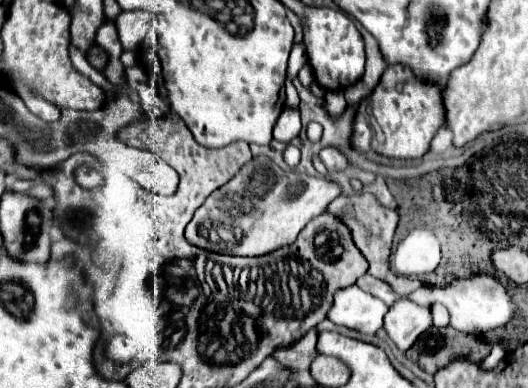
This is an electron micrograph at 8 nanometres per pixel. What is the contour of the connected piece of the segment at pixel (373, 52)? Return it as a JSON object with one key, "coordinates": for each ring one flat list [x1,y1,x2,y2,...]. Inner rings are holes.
{"coordinates":[[358,25,358,31,362,33,364,43,366,43,366,71,364,71,362,79,360,79,356,85,344,89,344,97,346,97,348,105,358,105,360,99,368,97,370,91,372,91,372,89,376,87,376,83,380,81,384,69,388,67,388,63,384,61,384,57,382,57,382,53,380,53,378,41,376,41,364,27,360,27,360,25]]}

